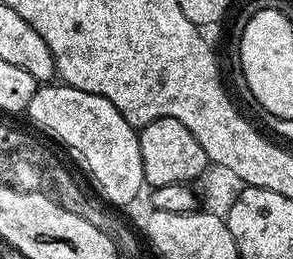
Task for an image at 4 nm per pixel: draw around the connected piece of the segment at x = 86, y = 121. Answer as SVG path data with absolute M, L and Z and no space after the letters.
M42 83L32 95L32 103L28 103L25 116L30 117L39 134L47 133L70 152L72 160L70 157L69 160L90 181L94 180L93 188L103 202L130 205L137 199L138 192L144 189L146 180L144 159L140 159L139 130L129 125L124 115L108 103L108 99L71 85Z

